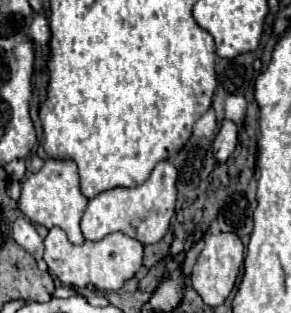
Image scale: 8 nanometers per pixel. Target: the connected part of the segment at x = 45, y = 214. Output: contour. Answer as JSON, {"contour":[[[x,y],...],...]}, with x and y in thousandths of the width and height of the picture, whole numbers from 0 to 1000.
{"contour":[[[162,505],[148,537],[93,562],[72,588],[72,633],[65,633],[72,677],[113,709],[148,716],[155,728],[175,728],[175,722],[216,728],[230,741],[230,760],[251,780],[278,780],[292,767],[278,748],[271,709],[299,645],[306,639],[278,620],[278,601],[271,601],[265,524],[244,505]]]}

